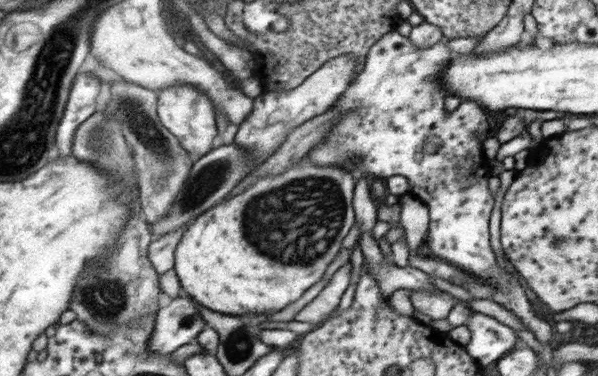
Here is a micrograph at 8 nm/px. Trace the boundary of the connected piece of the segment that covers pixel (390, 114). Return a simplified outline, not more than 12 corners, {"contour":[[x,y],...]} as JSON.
{"contour":[[442,37],[365,55],[306,153],[407,178],[425,253],[495,286],[542,346],[552,322],[497,267],[475,103],[443,113]]}

